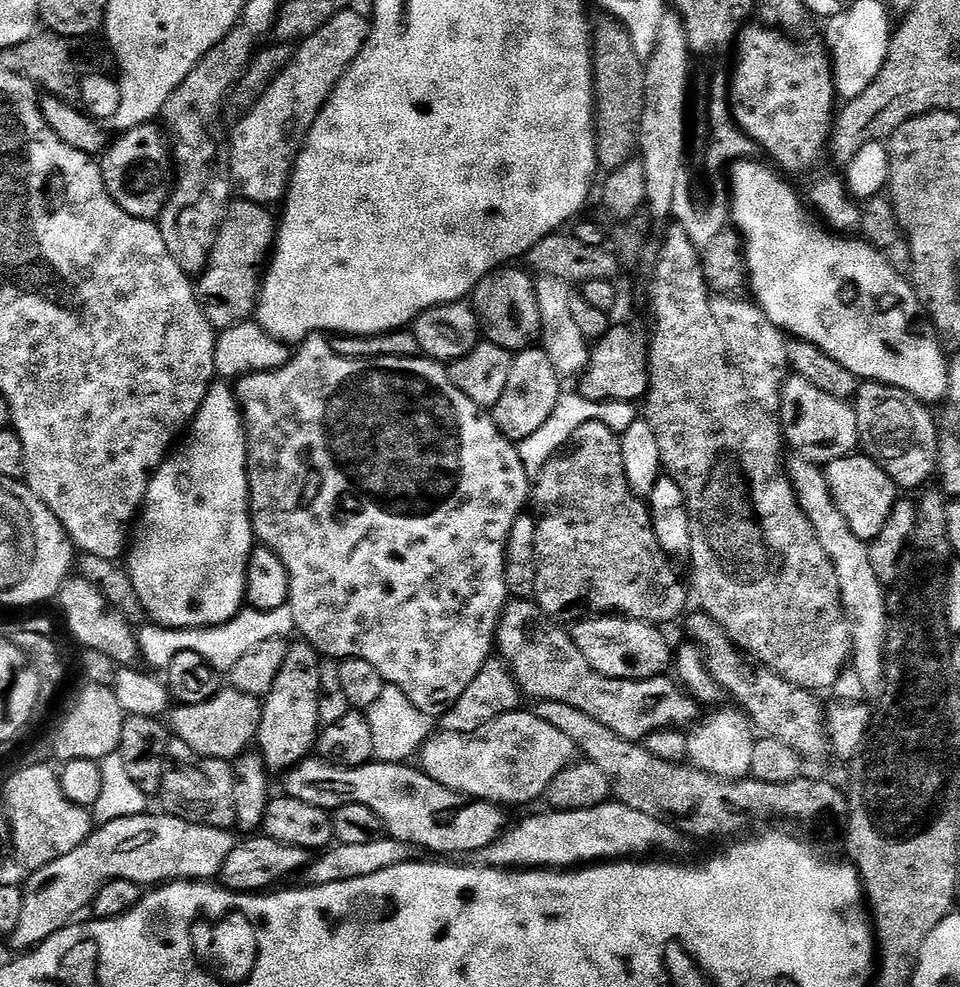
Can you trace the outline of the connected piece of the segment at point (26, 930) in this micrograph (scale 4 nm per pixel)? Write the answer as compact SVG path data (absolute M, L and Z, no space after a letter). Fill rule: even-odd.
M175 814L164 816L131 816L100 824L92 835L62 858L39 869L26 884L24 917L12 931L10 944L24 954L38 947L50 934L68 927L80 911L87 909L92 899L111 880L129 880L141 886L163 886L174 880L212 882L226 866L230 854L238 845L235 831L215 828L209 824L194 824Z

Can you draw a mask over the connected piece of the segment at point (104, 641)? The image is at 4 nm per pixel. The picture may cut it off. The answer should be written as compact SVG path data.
M79 574L73 575L60 587L59 604L68 623L68 632L81 644L81 649L99 650L101 654L114 658L118 666L132 666L141 659L137 629L128 625L131 624L129 617L123 616L98 586Z

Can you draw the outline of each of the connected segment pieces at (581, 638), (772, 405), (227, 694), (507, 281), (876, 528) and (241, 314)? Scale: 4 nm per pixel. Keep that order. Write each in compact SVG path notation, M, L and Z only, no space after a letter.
M605 614L585 618L571 629L570 635L573 642L582 650L586 662L598 674L618 678L619 680L645 680L655 676L665 675L674 660L673 649L668 649L668 640L663 636L661 629L655 624L648 624L645 620L631 620L628 616Z
M716 298L713 299L712 309L714 318L718 318L718 326L726 338L732 363L746 378L746 386L752 397L766 409L779 409L780 392L784 389L784 381L790 375L789 341L785 333L770 322L759 304L748 298Z
M225 687L217 696L201 704L182 704L170 712L171 731L189 747L191 753L208 760L235 761L253 747L260 734L263 703L257 697Z
M505 266L486 274L470 297L470 303L480 320L483 339L513 354L533 347L541 339L542 330L542 310L538 308L536 280L528 277L529 273L523 267L516 267L520 266Z
M853 454L846 458L838 458L834 462L823 465L824 477L834 494L834 500L846 522L858 538L871 542L882 534L882 526L886 526L886 518L890 518L890 510L894 510L898 499L896 484L882 470L882 466L867 454Z
M237 199L229 207L228 216L224 219L224 225L220 228L216 237L216 244L208 259L208 264L198 276L198 295L200 304L204 307L206 318L212 327L219 330L238 326L244 320L255 317L256 305L260 303L260 285L266 271L266 265L276 247L276 233L278 220L271 216L269 209L263 204L255 204L252 200Z

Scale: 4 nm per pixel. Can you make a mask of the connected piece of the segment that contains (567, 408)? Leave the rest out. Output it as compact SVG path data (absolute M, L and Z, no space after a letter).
M572 390L569 396L568 393L561 395L558 406L554 406L554 414L550 414L550 418L546 418L545 424L535 434L530 434L530 438L519 441L522 466L526 466L529 477L539 476L540 471L548 464L549 460L567 445L574 433L582 430L582 426L586 426L586 422L602 422L606 426L610 426L610 430L614 430L617 434L630 430L632 423L638 419L636 408L635 403L626 400L594 402L590 398L581 396L576 390Z

